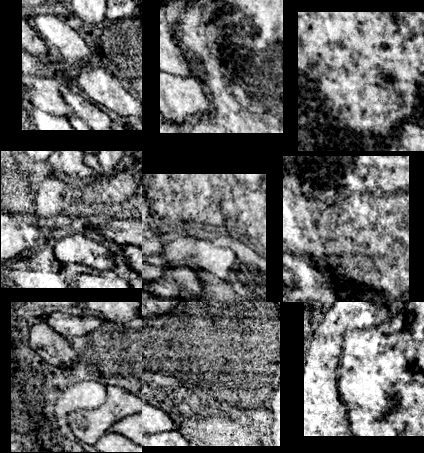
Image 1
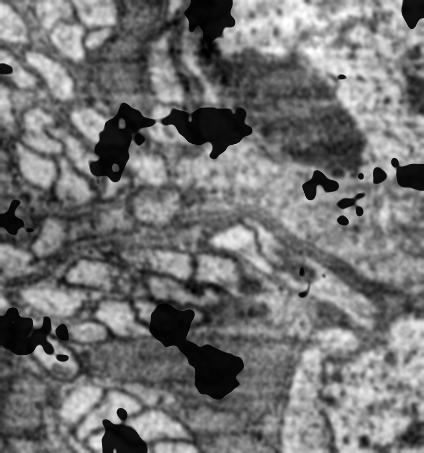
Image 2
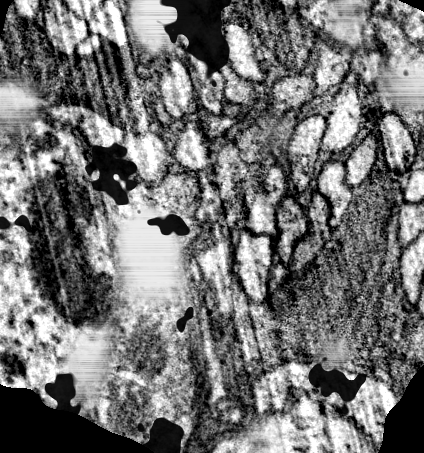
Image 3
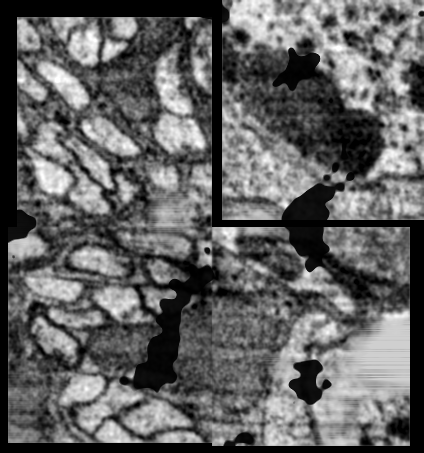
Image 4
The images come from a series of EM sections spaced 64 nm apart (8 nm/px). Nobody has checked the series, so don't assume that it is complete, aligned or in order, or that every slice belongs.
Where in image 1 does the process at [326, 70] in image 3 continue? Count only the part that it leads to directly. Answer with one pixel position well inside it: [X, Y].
[5, 239]

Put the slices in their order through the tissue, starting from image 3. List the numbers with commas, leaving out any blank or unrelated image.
3, 2, 4, 1

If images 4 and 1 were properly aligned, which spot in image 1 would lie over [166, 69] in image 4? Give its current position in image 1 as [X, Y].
[169, 34]

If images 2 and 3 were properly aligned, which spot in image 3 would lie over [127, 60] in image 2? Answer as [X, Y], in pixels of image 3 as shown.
[95, 80]

